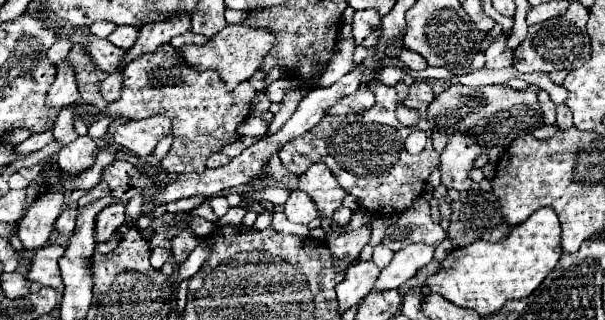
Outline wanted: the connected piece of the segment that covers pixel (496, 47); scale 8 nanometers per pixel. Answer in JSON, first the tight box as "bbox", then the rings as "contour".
{"bbox":[485,36,513,70],"contour":[[[499,36],[489,48],[487,48],[487,62],[485,62],[485,70],[501,70],[511,66],[513,54],[505,52],[505,42],[507,36]]]}

